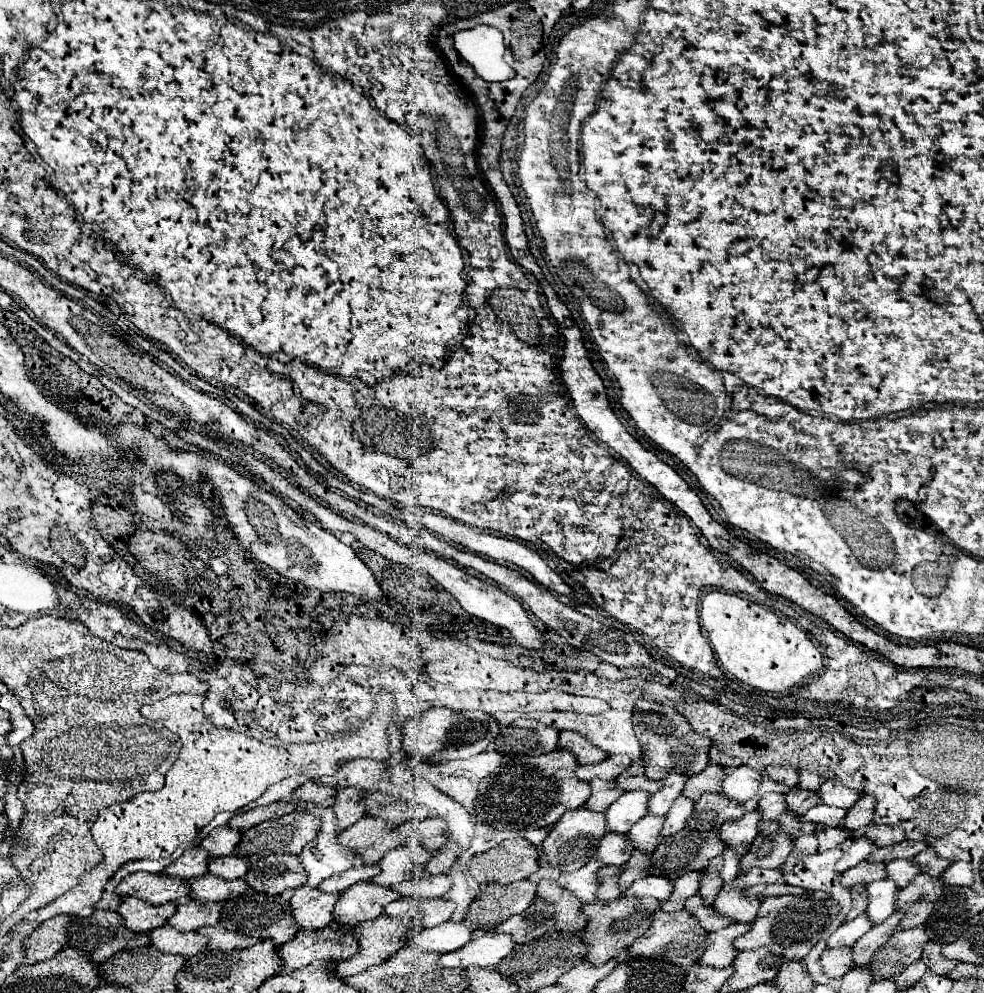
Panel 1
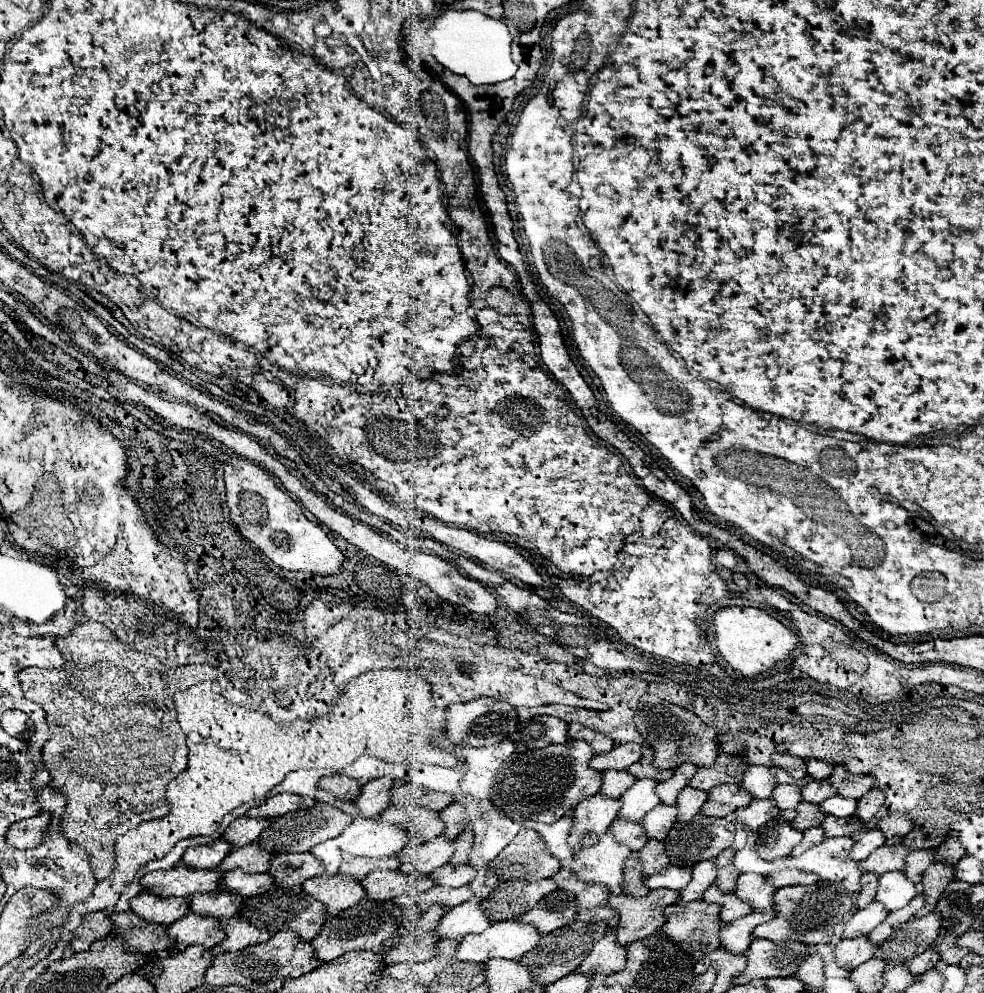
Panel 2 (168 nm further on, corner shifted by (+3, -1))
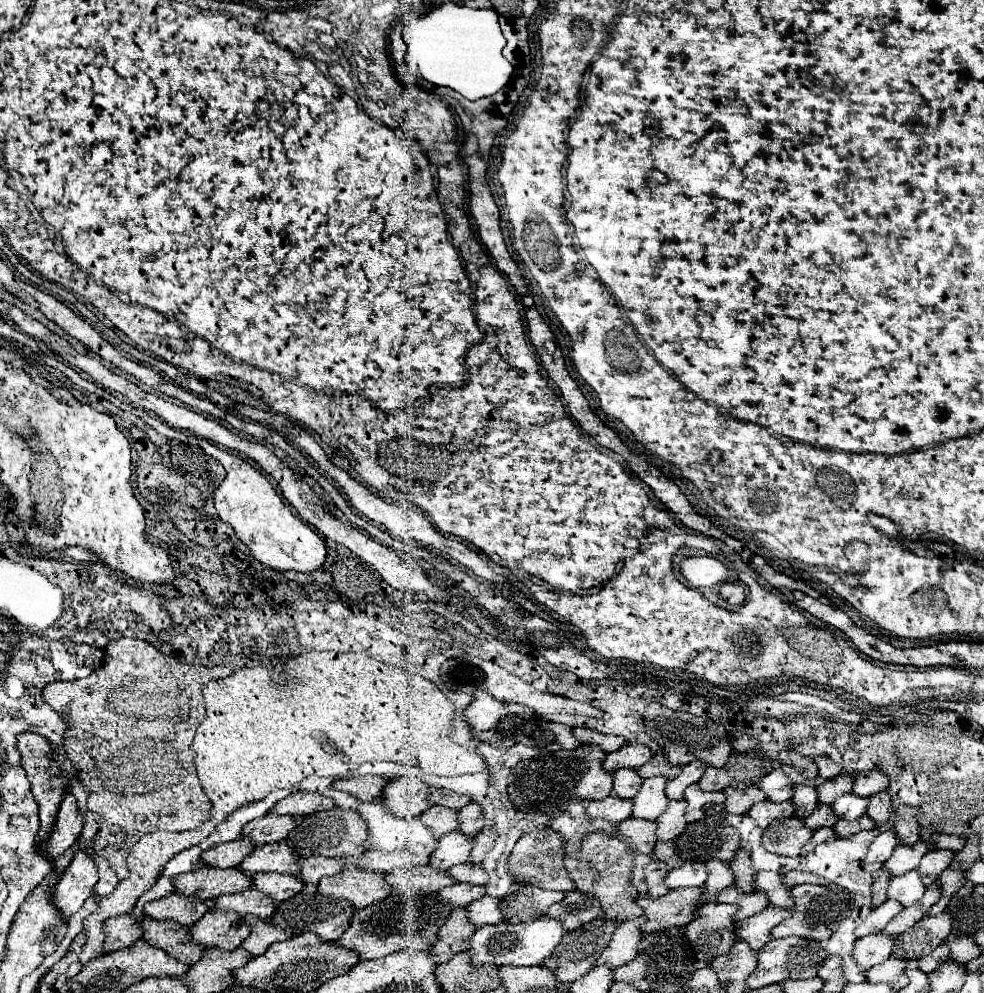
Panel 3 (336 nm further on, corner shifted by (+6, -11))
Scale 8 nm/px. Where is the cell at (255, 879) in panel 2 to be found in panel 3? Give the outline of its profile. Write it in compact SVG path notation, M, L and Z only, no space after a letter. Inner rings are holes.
M255 873L253 875L253 889L267 893L275 903L285 901L297 895L305 885L295 875L277 875L277 873Z

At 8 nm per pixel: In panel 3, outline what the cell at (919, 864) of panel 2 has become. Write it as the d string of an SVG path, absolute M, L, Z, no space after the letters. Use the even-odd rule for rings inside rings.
M929 851L917 867L917 871L921 873L923 885L933 885L941 875L941 871L949 867L951 859L953 859L953 851Z

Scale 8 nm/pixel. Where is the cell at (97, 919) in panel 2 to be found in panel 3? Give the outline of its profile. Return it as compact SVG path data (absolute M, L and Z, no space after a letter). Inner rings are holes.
M121 915L105 921L105 951L117 951L133 945L141 937L141 927L135 917Z

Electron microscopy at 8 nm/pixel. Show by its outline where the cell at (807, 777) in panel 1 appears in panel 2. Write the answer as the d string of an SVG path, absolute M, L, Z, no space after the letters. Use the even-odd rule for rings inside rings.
M810 759L808 761L808 775L812 779L828 779L832 775L832 769L834 769L834 763L828 763L824 759Z

